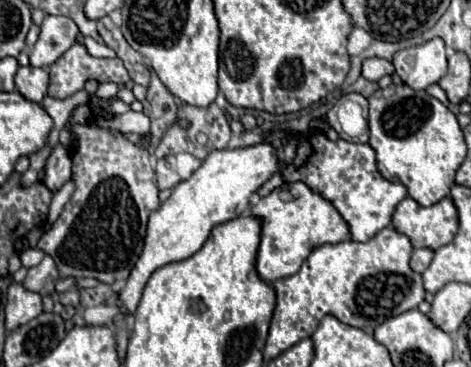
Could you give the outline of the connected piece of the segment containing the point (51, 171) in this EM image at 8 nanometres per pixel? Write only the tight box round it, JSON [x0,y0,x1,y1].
[44,145,72,193]

